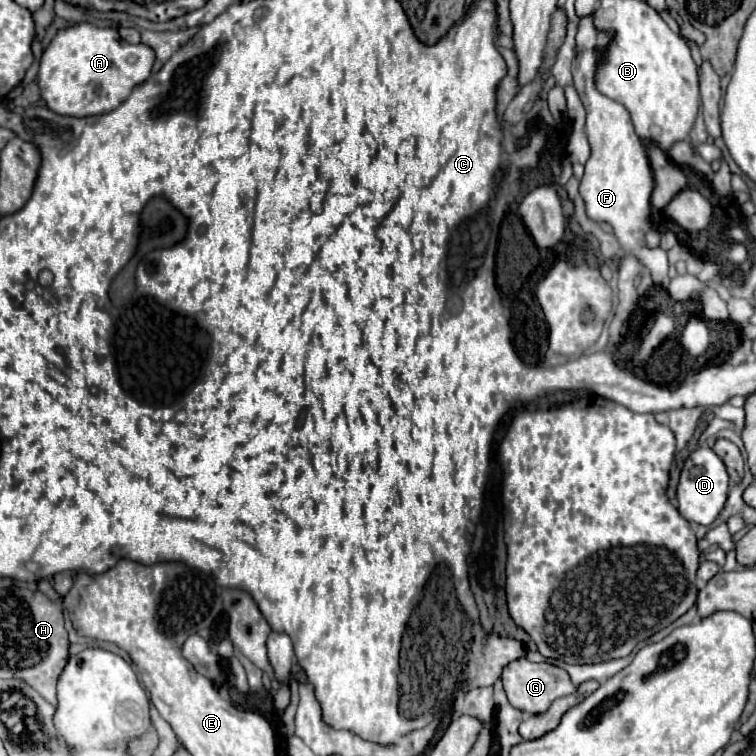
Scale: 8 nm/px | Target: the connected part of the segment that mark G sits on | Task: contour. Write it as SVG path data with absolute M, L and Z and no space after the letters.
M526 657L512 661L504 671L502 671L502 683L504 683L504 691L512 703L512 707L526 711L530 715L538 715L548 711L548 707L566 695L576 693L576 685L570 681L570 675L562 669L556 667L552 663L532 663Z

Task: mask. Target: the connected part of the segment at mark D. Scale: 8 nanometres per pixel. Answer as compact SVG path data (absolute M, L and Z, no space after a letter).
M698 447L696 451L690 453L682 467L678 483L678 511L684 519L700 523L700 525L710 525L718 513L722 511L726 497L728 497L728 471L722 465L722 459L710 449L710 447Z

